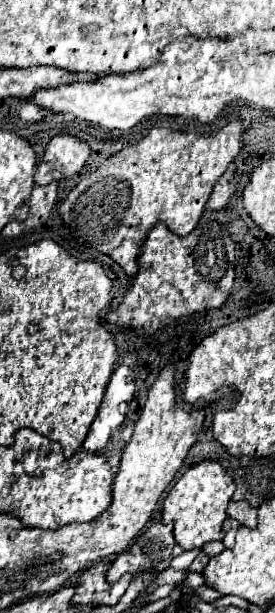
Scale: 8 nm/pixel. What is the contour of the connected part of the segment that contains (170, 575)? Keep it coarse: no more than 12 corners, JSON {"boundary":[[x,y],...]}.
{"boundary":[[166,568],[158,582],[146,592],[152,592],[160,584],[180,584],[186,572]]}

